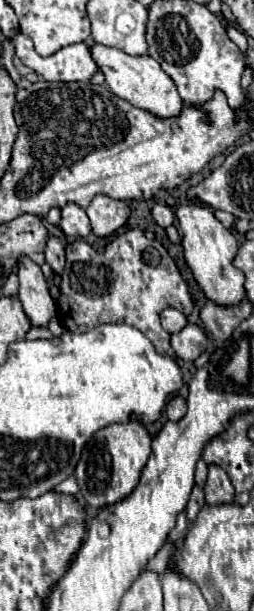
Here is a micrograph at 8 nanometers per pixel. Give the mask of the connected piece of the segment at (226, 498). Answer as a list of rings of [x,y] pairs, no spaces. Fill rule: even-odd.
[[[217,464],[209,466],[209,478],[205,484],[205,500],[207,504],[227,504],[233,502],[235,488],[223,468]]]

